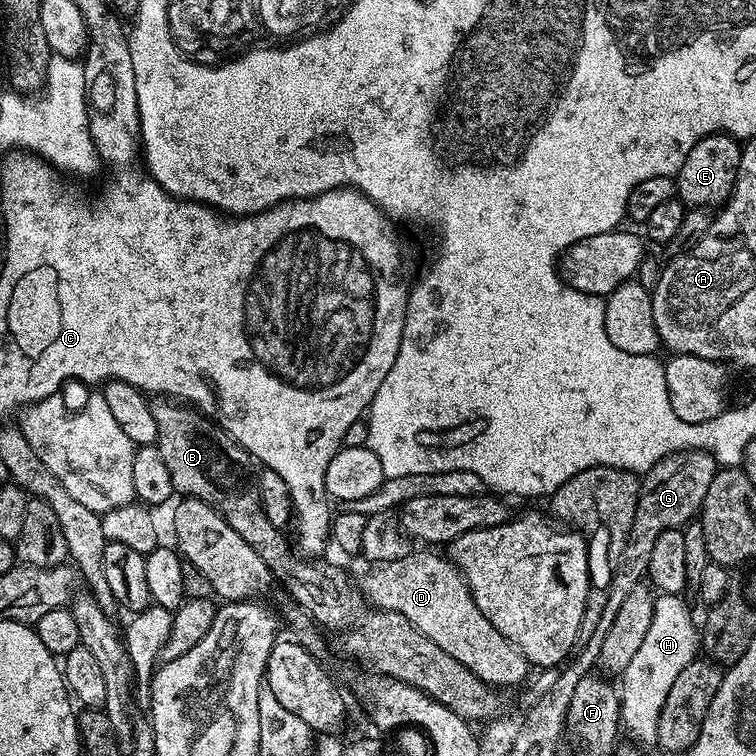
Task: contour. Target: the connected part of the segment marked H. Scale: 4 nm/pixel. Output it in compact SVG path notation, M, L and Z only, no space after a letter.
M660 594L655 597L654 618L650 618L650 630L634 659L630 661L630 666L626 666L622 677L624 688L619 689L622 728L626 736L628 732L627 739L640 746L656 744L658 718L662 714L666 694L670 694L670 686L674 686L678 674L682 674L682 670L686 670L686 666L697 659L698 649L702 644L697 621L696 624L692 621L692 612L684 599L683 595Z

